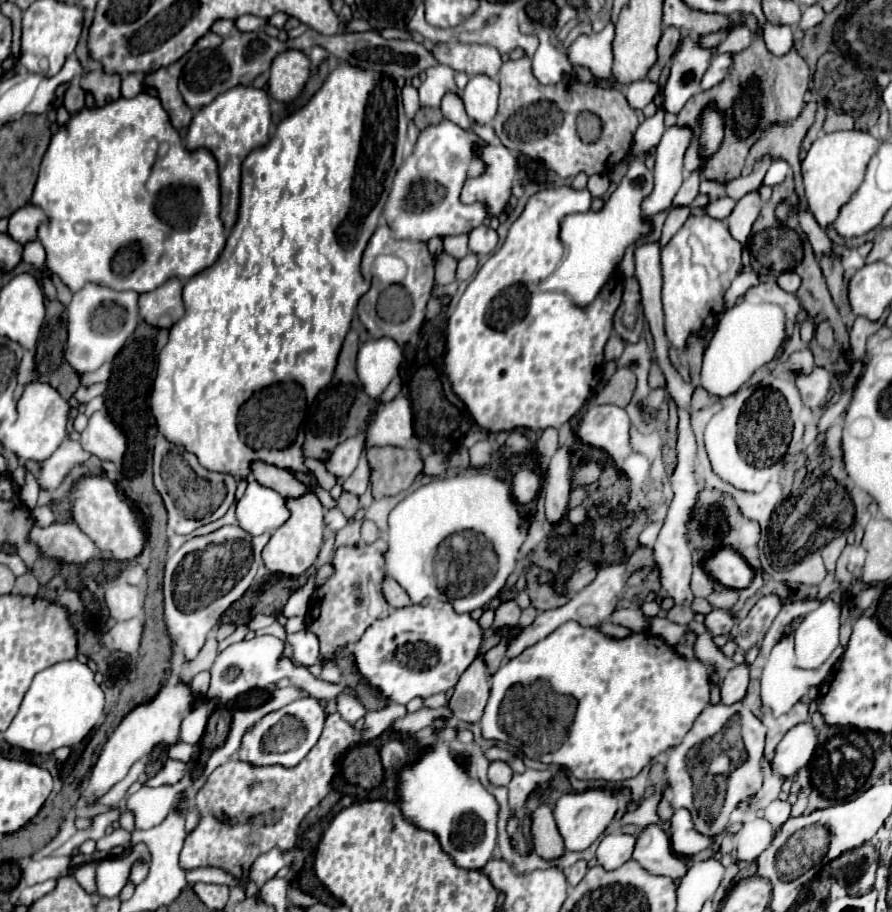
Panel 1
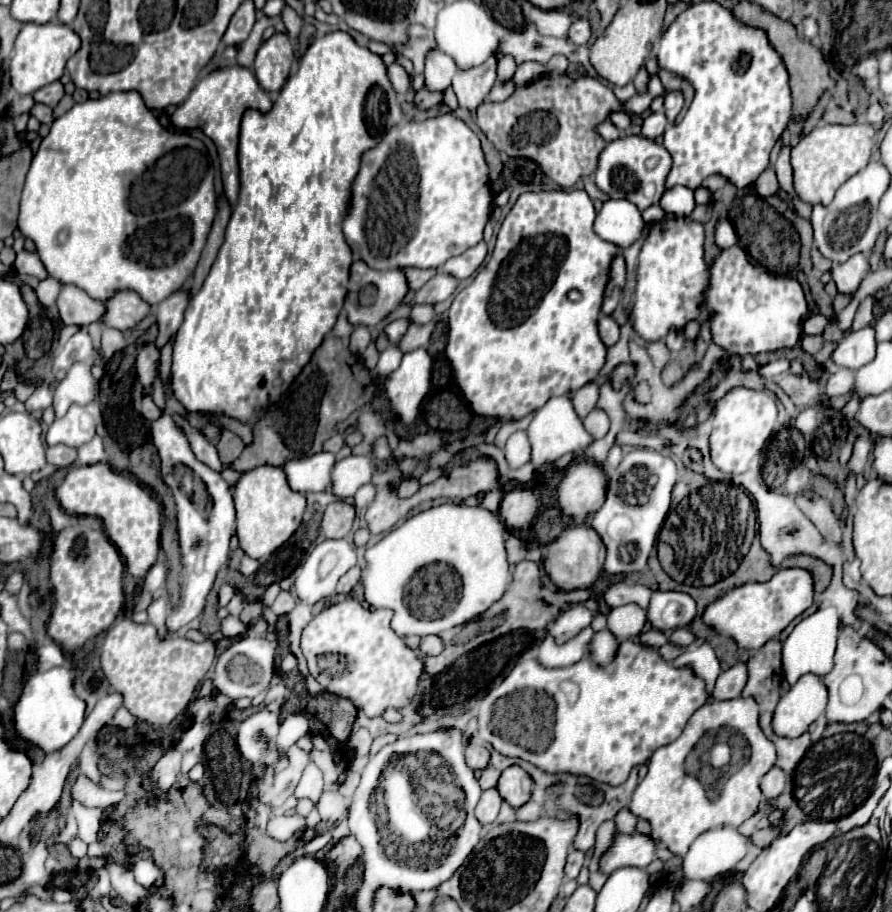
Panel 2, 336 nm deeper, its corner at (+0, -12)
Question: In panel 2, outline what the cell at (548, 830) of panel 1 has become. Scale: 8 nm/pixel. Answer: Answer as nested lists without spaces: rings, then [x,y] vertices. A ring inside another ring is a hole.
[[[513,764],[501,772],[497,790],[505,802],[509,802],[513,808],[519,808],[531,798],[533,780],[521,766]]]

